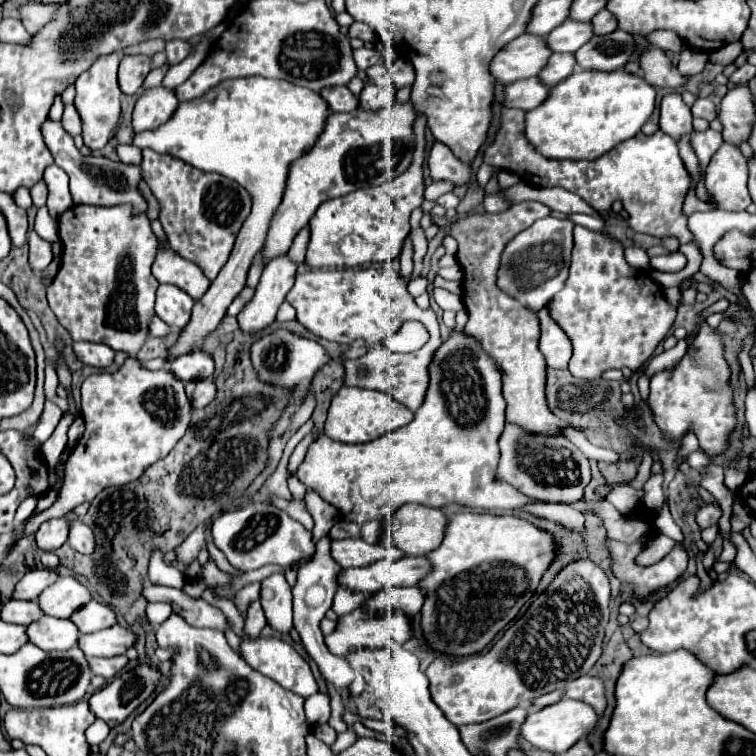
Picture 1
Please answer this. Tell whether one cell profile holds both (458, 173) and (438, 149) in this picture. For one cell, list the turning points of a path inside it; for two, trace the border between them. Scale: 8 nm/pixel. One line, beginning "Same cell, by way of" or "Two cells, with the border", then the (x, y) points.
Same cell, by way of (459, 170)

